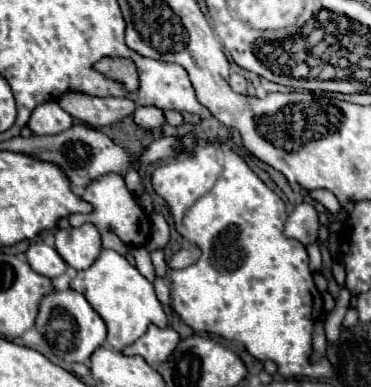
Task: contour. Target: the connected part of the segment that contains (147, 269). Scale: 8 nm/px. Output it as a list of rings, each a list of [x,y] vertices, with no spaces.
[[[135,248],[135,250],[133,250],[133,256],[135,256],[137,270],[139,270],[149,282],[153,282],[153,280],[155,280],[155,270],[153,270],[153,264],[151,264],[151,258],[149,258],[149,252],[147,252],[145,248]]]

